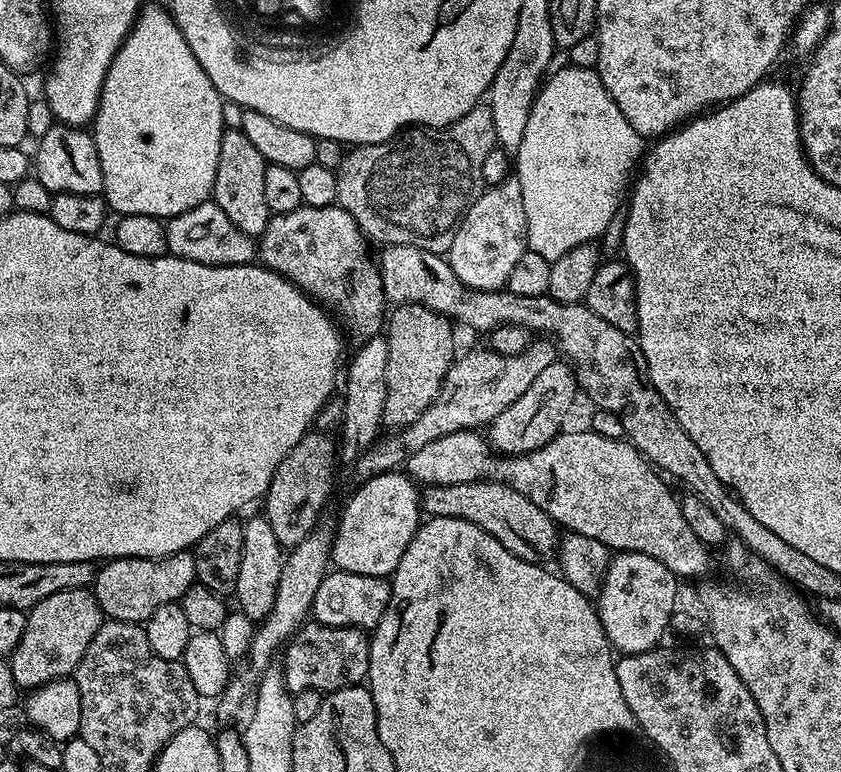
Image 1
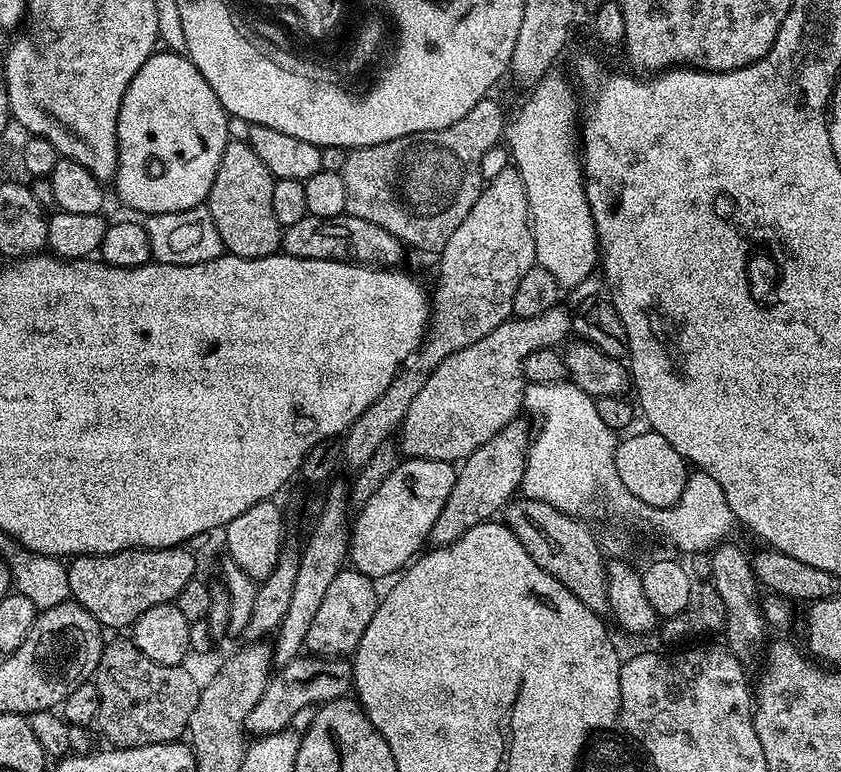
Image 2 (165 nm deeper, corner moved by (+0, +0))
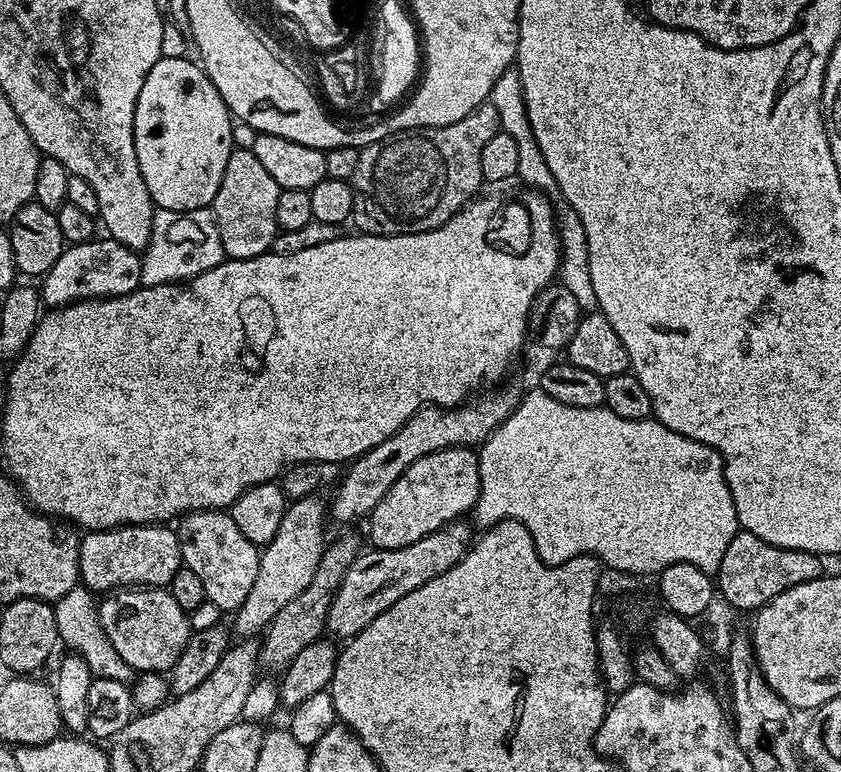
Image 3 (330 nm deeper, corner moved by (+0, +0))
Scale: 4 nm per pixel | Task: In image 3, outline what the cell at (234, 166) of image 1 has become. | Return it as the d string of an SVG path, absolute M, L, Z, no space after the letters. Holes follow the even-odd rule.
M233 147L222 174L222 186L212 199L211 210L216 218L218 234L222 238L224 255L230 260L249 260L263 256L271 249L278 231L276 215L278 214L278 194L282 189L268 171L254 158L251 149Z

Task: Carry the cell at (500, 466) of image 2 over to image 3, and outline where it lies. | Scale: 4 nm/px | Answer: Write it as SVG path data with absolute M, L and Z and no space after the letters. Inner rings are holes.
M463 519L453 520L444 524L434 534L426 538L418 538L410 546L401 548L382 548L379 550L361 551L356 561L346 570L334 598L330 602L328 611L327 631L333 637L357 636L378 614L390 610L398 598L406 598L410 590L418 590L418 586L426 586L430 578L438 578L438 574L446 574L467 554L474 543L473 525L464 524ZM472 527L472 528L471 528ZM336 635L336 636L335 636Z

